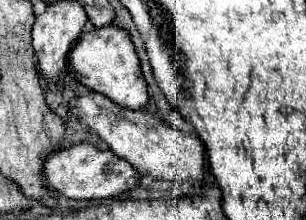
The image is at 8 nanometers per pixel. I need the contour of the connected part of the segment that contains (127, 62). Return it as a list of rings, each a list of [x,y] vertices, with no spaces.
[[[119,26],[93,28],[89,32],[83,32],[75,42],[75,46],[69,50],[69,72],[79,84],[87,86],[93,92],[105,94],[109,100],[113,100],[123,108],[139,110],[145,108],[149,102],[147,84],[143,80],[133,42],[127,30]]]

